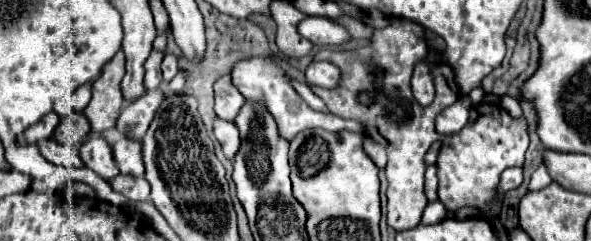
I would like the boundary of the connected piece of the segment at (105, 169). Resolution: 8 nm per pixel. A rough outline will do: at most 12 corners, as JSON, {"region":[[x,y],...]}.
{"region":[[105,140],[85,142],[85,166],[103,180],[119,174]]}

